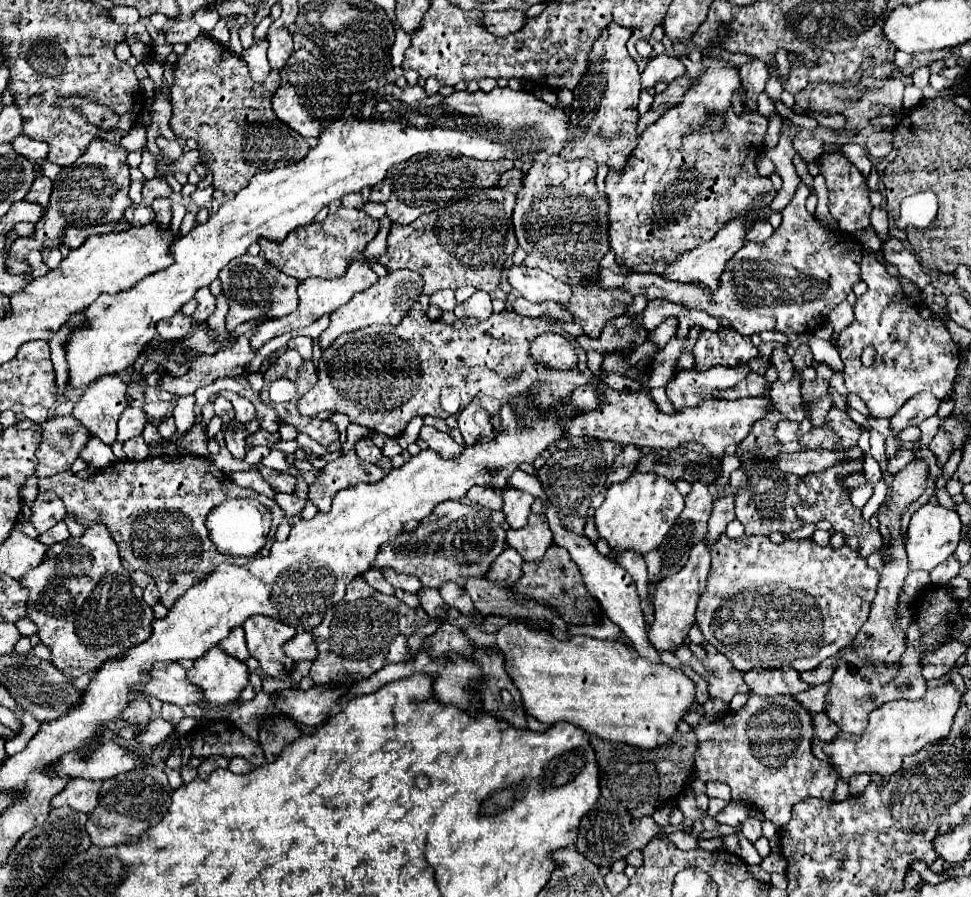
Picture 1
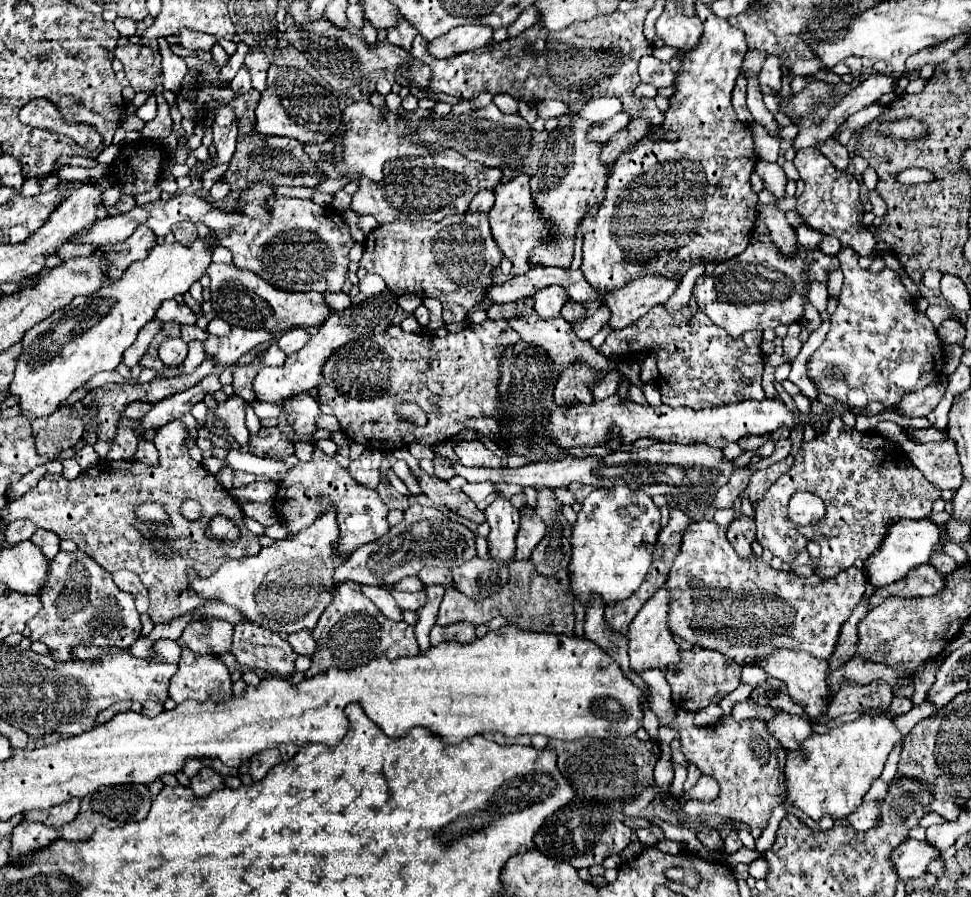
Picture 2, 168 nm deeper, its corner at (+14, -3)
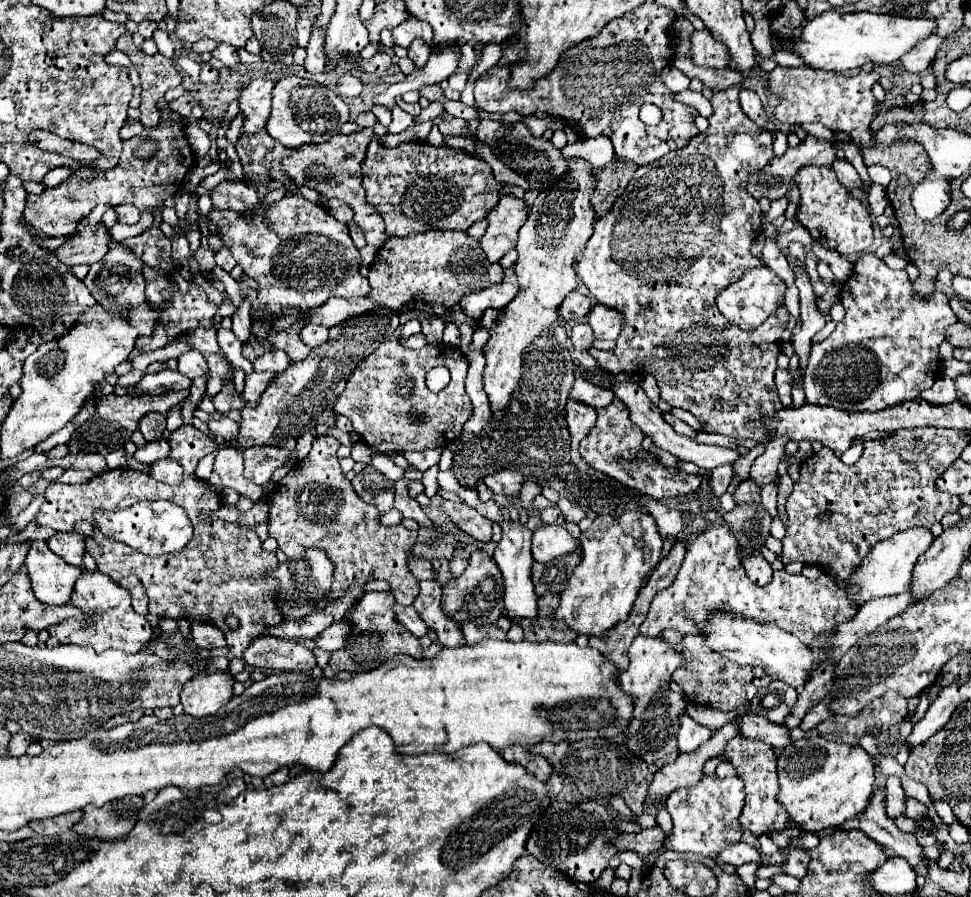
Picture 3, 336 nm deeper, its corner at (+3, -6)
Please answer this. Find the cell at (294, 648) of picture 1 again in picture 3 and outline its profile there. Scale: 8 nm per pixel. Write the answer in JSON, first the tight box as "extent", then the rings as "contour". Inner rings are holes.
{"extent":[316,617,354,651],"contour":[[[344,617],[342,621],[338,621],[336,625],[330,625],[328,629],[324,629],[324,633],[320,633],[320,637],[316,637],[316,647],[324,649],[324,651],[336,651],[336,649],[342,649],[350,635],[352,635],[352,629],[354,625],[348,623],[350,619]]]}

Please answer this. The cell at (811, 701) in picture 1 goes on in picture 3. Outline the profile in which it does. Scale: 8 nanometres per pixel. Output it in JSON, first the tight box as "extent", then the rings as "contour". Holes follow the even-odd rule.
{"extent":[650,721,736,801],"contour":[[[736,721],[726,723],[718,731],[712,733],[708,743],[702,743],[696,751],[692,753],[680,753],[674,763],[664,765],[656,775],[654,781],[650,783],[650,797],[654,801],[670,795],[678,787],[692,787],[700,781],[704,763],[710,757],[716,757],[724,751],[726,743],[736,737]]]}

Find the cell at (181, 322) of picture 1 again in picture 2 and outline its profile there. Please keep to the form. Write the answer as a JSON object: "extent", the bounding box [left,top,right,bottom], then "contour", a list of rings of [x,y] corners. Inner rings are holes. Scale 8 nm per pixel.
{"extent":[159,338,187,364],"contour":[[[165,338],[159,348],[159,358],[165,362],[165,364],[181,364],[187,356],[187,344],[181,340],[181,338]]]}

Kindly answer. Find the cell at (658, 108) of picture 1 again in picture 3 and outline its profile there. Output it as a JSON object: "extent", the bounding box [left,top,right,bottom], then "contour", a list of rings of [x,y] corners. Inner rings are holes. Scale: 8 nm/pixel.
{"extent":[590,161,636,219],"contour":[[[612,161],[600,171],[600,177],[596,177],[596,189],[590,197],[596,219],[604,217],[604,213],[610,211],[614,201],[620,197],[620,193],[624,193],[626,185],[632,181],[634,171],[636,165],[628,165],[628,161]]]}

